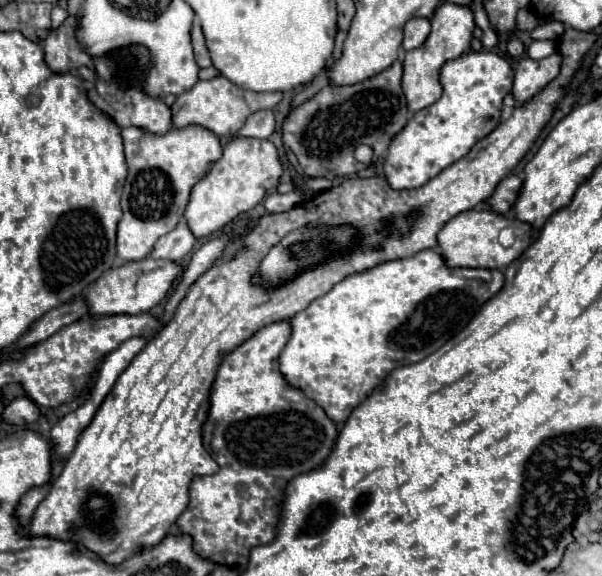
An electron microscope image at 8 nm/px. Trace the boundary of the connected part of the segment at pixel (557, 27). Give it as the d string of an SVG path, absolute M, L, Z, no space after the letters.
M547 21L547 23L537 25L531 31L531 37L533 39L559 39L563 31L565 31L565 25L561 21Z

